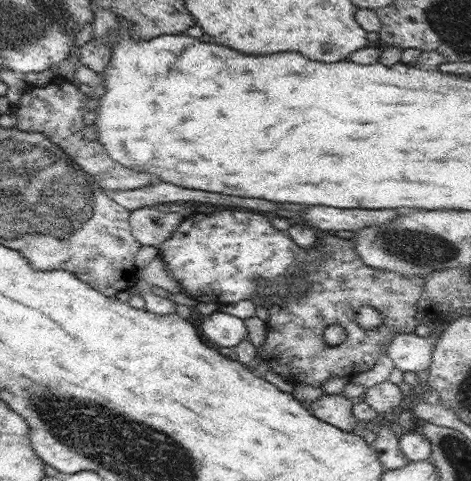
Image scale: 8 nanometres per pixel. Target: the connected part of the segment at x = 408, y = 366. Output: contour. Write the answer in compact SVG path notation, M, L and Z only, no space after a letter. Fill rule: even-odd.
M398 333L392 339L387 354L396 368L420 375L431 365L436 342L430 334L422 337L415 333Z

